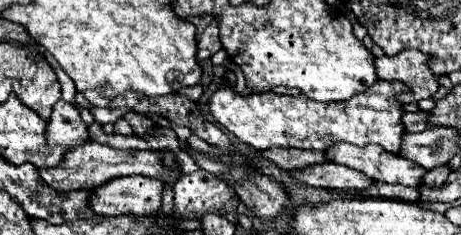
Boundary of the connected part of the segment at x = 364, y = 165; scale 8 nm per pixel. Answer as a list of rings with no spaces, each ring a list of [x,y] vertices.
[[[350,143],[330,145],[330,149],[324,151],[324,157],[326,161],[336,161],[338,165],[358,169],[360,173],[366,173],[366,177],[372,177],[374,181],[400,183],[406,187],[418,187],[422,175],[426,173],[424,167],[416,165],[410,159],[394,155],[382,149],[380,145],[366,147],[354,147]]]

